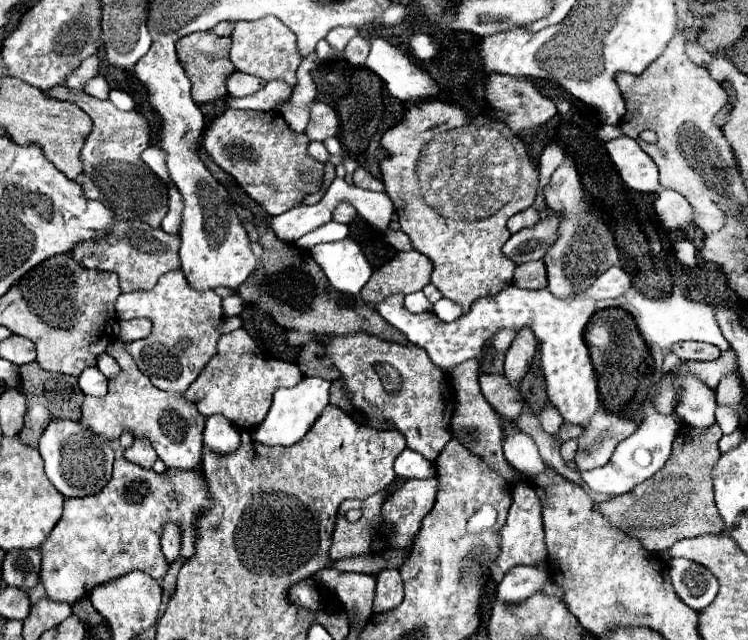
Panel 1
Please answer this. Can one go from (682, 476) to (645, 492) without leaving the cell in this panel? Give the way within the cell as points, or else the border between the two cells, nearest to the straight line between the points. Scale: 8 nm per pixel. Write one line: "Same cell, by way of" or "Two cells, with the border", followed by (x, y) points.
Same cell, by way of (666, 487)

